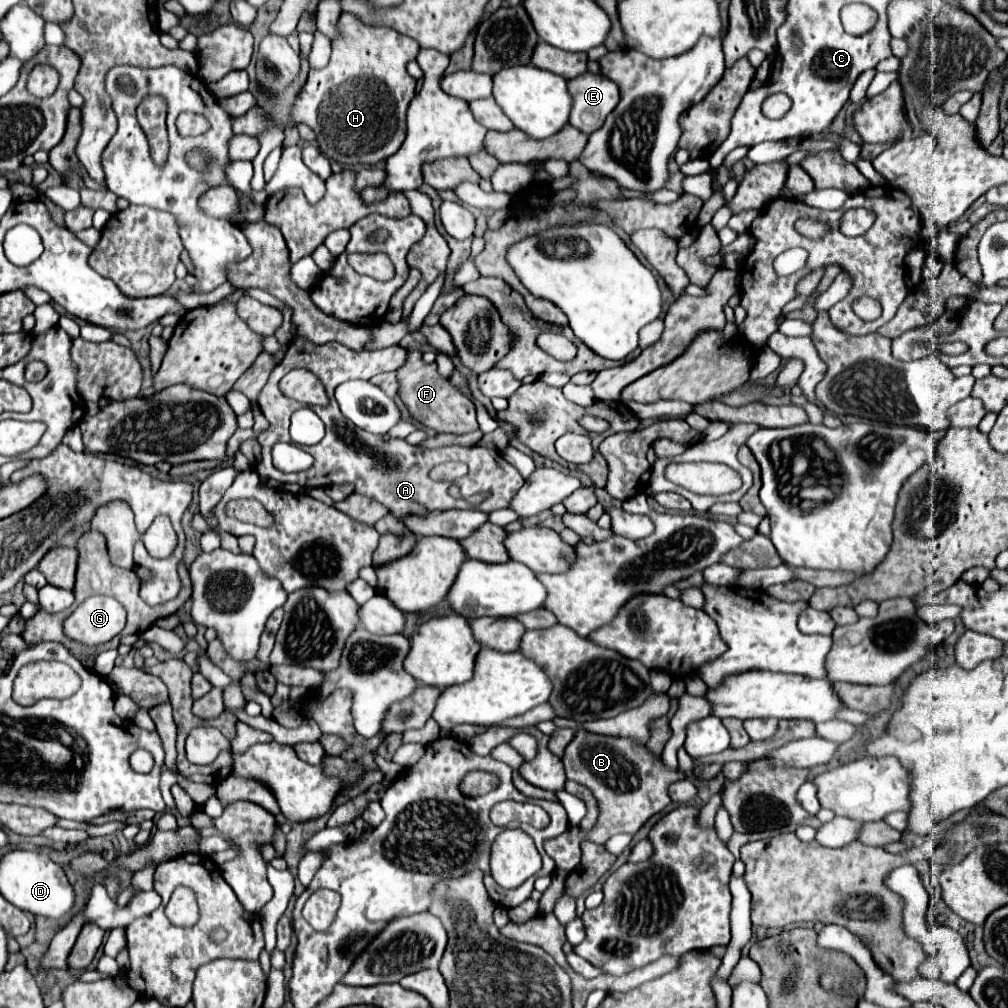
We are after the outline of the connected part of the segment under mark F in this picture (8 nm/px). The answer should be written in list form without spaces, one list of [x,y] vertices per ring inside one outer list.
[[[410,350],[410,358],[406,366],[398,370],[398,382],[404,382],[404,406],[408,408],[410,416],[426,428],[434,432],[448,432],[448,434],[468,434],[478,430],[476,410],[474,404],[462,396],[446,378],[438,374],[436,364],[424,364],[420,360],[420,350]]]

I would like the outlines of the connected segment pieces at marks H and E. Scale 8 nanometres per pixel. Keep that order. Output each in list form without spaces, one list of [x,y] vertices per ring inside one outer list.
[[[342,14],[338,28],[342,30],[344,38],[332,44],[332,58],[326,68],[310,70],[308,82],[292,108],[292,120],[294,124],[310,126],[316,132],[316,142],[330,160],[336,160],[342,166],[372,166],[392,156],[404,142],[406,112],[402,108],[402,100],[414,98],[416,88],[416,80],[406,72],[406,64],[416,60],[420,46],[396,30],[366,26],[352,14]]]
[[[584,72],[578,78],[568,80],[568,92],[572,96],[570,124],[584,134],[598,130],[620,98],[614,82],[592,72]]]

